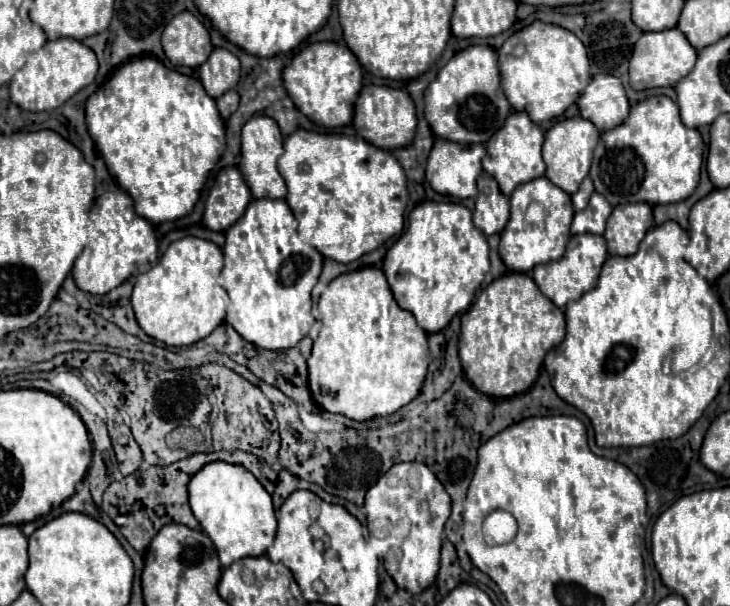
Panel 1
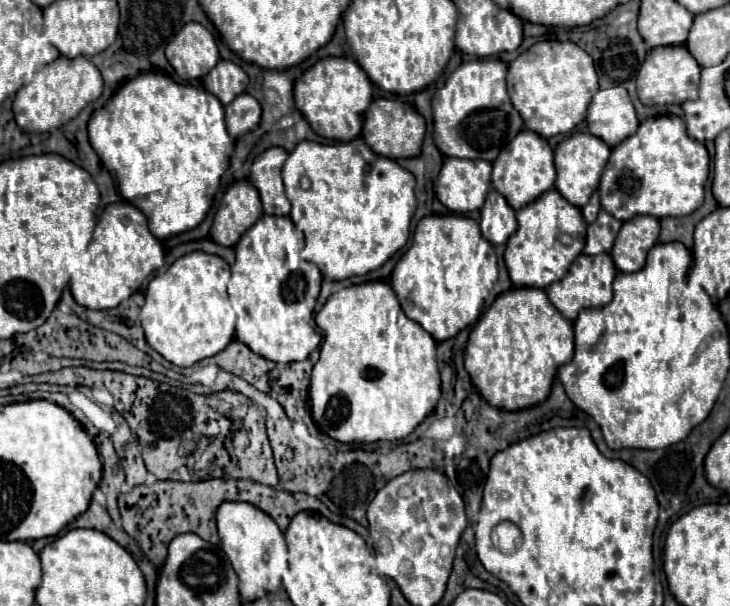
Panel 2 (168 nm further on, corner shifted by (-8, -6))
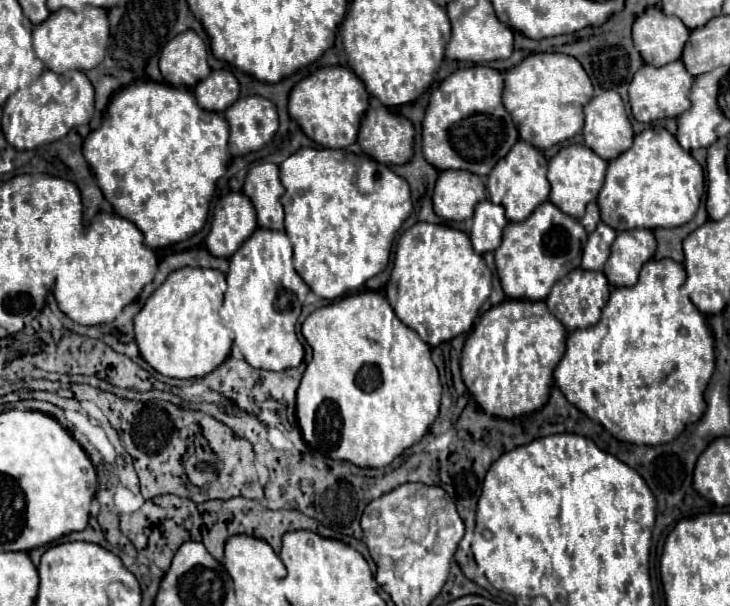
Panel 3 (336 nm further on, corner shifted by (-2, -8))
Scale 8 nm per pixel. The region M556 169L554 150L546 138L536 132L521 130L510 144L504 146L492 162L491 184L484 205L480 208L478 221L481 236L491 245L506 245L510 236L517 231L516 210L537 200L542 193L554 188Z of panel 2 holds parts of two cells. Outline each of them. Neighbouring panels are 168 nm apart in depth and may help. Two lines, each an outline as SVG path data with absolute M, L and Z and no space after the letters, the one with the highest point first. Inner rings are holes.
M524 129L518 132L517 136L501 149L497 159L492 162L491 188L500 192L507 204L515 211L554 188L555 180L554 150L546 138L541 138L536 132L530 130Z
M490 188L480 208L478 223L481 236L491 245L506 245L510 236L517 231L516 211L507 204L500 192Z

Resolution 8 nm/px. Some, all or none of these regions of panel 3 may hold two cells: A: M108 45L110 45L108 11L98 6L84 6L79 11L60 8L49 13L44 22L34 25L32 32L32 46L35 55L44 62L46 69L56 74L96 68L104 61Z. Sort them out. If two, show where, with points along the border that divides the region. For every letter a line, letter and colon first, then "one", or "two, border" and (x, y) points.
A: one

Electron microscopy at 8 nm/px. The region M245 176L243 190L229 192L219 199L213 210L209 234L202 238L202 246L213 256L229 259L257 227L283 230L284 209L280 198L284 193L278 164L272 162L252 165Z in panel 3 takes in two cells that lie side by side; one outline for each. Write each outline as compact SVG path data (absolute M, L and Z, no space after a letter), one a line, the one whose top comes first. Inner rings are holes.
M272 162L254 164L246 174L242 191L255 207L258 227L283 230L284 209L280 198L284 189L279 165Z
M231 191L214 208L209 234L202 238L202 246L213 256L229 259L258 227L255 207L243 191Z

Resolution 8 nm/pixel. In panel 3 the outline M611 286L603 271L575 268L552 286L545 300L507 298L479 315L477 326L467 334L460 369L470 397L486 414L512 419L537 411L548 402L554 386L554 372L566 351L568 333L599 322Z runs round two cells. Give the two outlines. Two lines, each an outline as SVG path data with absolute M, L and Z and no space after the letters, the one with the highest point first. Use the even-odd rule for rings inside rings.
M575 268L569 274L563 275L557 283L552 286L544 302L551 314L562 322L568 333L578 328L589 327L599 322L603 307L610 295L611 286L603 271L584 270Z
M507 298L479 315L477 326L467 334L460 369L470 397L486 414L512 419L537 411L548 402L554 386L554 372L566 351L568 331L543 300Z

